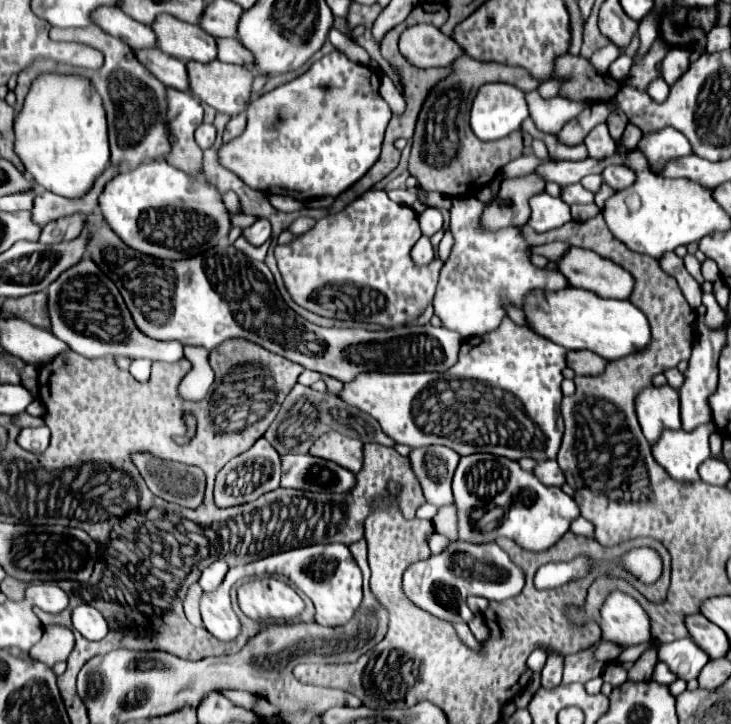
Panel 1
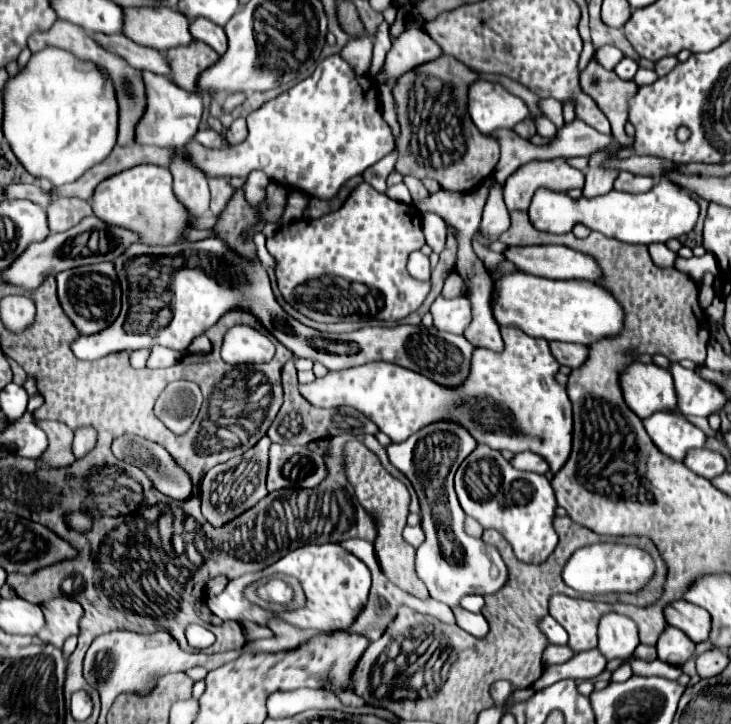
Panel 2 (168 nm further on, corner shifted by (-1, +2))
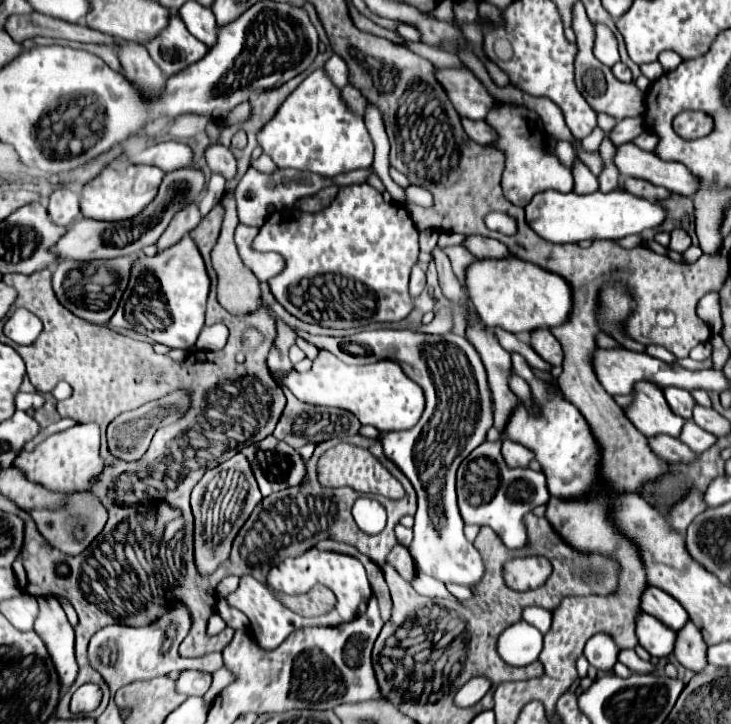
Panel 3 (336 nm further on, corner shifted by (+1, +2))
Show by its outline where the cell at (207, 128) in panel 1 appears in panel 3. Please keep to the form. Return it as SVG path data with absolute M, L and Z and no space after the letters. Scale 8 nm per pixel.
M218 144L218 146L210 146L206 148L204 152L206 156L206 162L208 162L208 168L216 174L222 174L226 182L234 180L236 174L238 174L238 168L236 168L236 158L232 154L230 148Z

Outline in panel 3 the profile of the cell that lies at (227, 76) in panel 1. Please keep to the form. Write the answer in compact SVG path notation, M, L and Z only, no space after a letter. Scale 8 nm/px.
M174 12L170 14L170 22L162 30L162 34L158 34L146 44L146 50L150 52L152 60L160 66L164 76L170 76L198 62L198 56L204 56L208 52L208 46L194 38L186 30L182 18Z

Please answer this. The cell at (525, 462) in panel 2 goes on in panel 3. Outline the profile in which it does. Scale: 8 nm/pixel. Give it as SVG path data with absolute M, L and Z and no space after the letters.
M506 438L504 444L502 444L502 456L504 456L504 460L506 460L506 464L510 468L528 466L530 460L534 458L534 454L526 446L522 446L522 444L518 444L518 442L510 440L510 438Z

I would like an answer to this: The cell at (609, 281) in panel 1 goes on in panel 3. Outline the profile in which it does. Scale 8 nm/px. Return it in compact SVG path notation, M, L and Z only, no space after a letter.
M478 234L466 236L462 246L476 258L506 258L506 256L510 256L510 252L506 250L506 246L502 242L486 238L486 236L478 236Z

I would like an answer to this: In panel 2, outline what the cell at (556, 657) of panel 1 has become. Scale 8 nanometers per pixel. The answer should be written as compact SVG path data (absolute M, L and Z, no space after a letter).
M550 616L544 618L544 622L540 622L540 630L544 630L544 634L550 640L550 644L558 644L558 646L568 644L566 630L554 618L550 618Z

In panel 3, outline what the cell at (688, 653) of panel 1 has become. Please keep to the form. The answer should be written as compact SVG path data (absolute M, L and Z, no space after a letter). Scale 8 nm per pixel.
M640 612L636 616L636 636L638 636L638 644L646 652L650 652L650 656L662 658L672 654L676 632L646 612Z

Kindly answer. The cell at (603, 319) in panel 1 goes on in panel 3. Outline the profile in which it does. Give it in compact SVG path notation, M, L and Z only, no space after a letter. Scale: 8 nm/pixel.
M514 256L500 260L474 260L466 268L466 290L472 306L488 328L502 326L504 330L514 334L560 326L568 318L572 306L572 294L564 278Z

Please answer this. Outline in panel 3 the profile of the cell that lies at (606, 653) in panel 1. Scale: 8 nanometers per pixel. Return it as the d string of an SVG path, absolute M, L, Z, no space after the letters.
M524 620L514 622L496 638L498 656L510 666L526 666L538 660L542 652L542 634Z

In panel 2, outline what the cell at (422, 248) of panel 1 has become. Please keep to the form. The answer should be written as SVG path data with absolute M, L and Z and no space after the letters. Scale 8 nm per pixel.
M420 250L412 252L408 258L408 272L418 280L428 280L430 278L430 258L422 254Z

